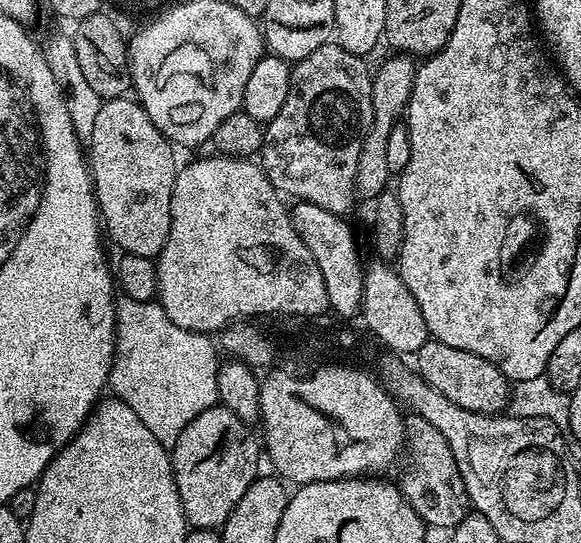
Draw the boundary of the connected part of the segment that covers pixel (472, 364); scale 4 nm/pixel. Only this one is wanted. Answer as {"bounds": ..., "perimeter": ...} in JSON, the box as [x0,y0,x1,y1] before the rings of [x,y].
{"bounds":[414,340,510,414],"perimeter":[[[429,340],[414,355],[414,368],[421,379],[438,395],[446,395],[450,403],[466,407],[475,413],[503,414],[509,408],[510,382],[494,363],[482,359],[482,355],[470,355],[458,347],[446,347],[446,343]]]}

